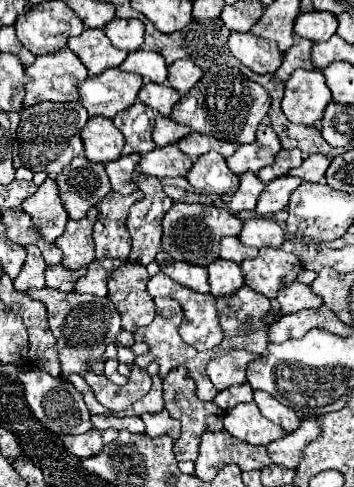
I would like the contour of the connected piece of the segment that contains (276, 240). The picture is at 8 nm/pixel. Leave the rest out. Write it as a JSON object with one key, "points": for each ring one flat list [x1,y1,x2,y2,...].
{"points":[[261,217,247,219,243,231,239,233,239,239,241,239,241,243,257,247,257,249,261,249,261,247,277,247,279,249,285,241,283,229,275,221,261,219]]}

